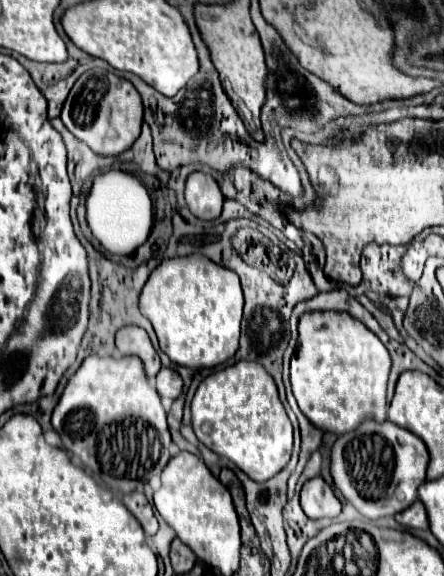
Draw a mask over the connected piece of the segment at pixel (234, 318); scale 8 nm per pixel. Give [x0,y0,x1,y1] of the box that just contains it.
[139,255,243,369]

